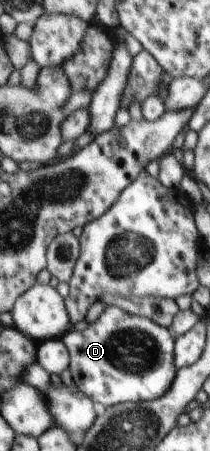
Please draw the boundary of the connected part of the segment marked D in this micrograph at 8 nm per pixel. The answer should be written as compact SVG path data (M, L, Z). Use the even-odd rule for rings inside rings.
M107 306L102 314L87 329L70 331L62 340L69 352L69 369L72 374L73 388L89 396L105 408L117 406L125 402L142 402L159 399L169 391L177 376L174 361L175 341L168 328L153 323L145 316L138 316L123 311L115 306Z

